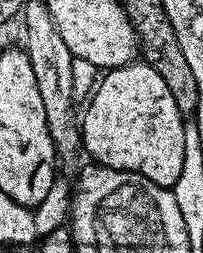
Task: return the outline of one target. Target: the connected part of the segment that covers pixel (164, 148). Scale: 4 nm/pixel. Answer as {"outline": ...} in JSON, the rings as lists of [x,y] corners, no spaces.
{"outline":[[[133,60],[126,66],[117,66],[116,69],[107,71],[99,79],[98,85],[92,91],[87,99],[88,111],[82,114],[82,150],[85,155],[89,154],[93,163],[105,166],[106,168],[114,168],[115,170],[125,170],[126,172],[134,172],[146,176],[146,180],[154,180],[154,184],[171,188],[178,180],[178,176],[182,176],[182,156],[186,152],[186,136],[184,135],[185,115],[181,114],[178,104],[172,95],[172,89],[166,84],[166,80],[162,80],[162,76],[158,76],[158,72],[147,62],[143,60]]]}

